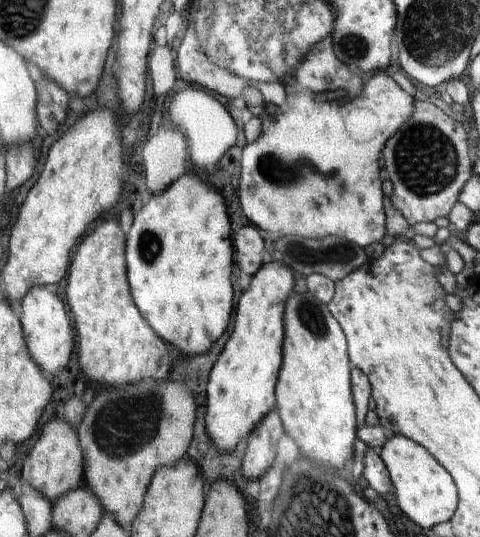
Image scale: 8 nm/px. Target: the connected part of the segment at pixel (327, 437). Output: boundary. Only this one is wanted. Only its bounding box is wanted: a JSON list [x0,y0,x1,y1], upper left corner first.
[277,287,357,472]

